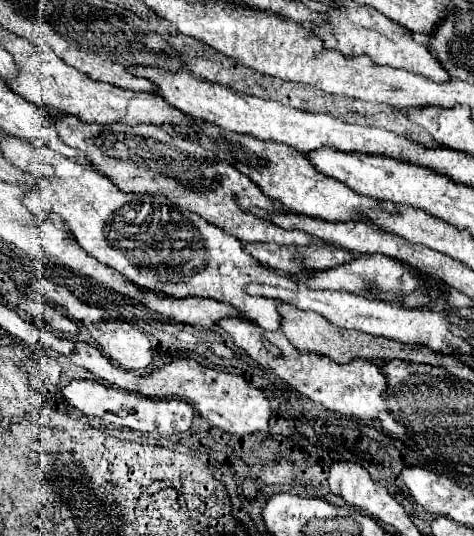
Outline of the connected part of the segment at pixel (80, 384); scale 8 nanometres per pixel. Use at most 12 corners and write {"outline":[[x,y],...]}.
{"outline":[[94,379],[62,389],[106,423],[172,435],[192,425],[186,401],[140,397]]}

